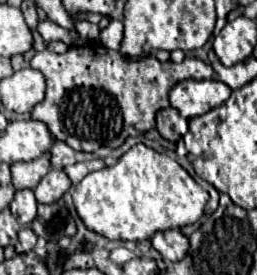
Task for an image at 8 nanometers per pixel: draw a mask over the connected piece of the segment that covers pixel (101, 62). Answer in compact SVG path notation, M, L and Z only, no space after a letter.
M89 42L83 46L69 48L65 54L53 54L49 50L37 52L31 60L31 66L39 68L47 80L45 100L31 110L33 120L41 120L43 124L47 124L49 132L57 140L69 144L73 150L83 150L83 152L97 152L101 146L119 148L129 136L137 136L155 128L155 114L161 108L167 108L167 94L177 82L187 78L193 80L213 78L213 68L193 56L187 56L181 64L173 64L173 62L161 64L155 56L129 62L123 60L119 52L109 50L99 42Z

